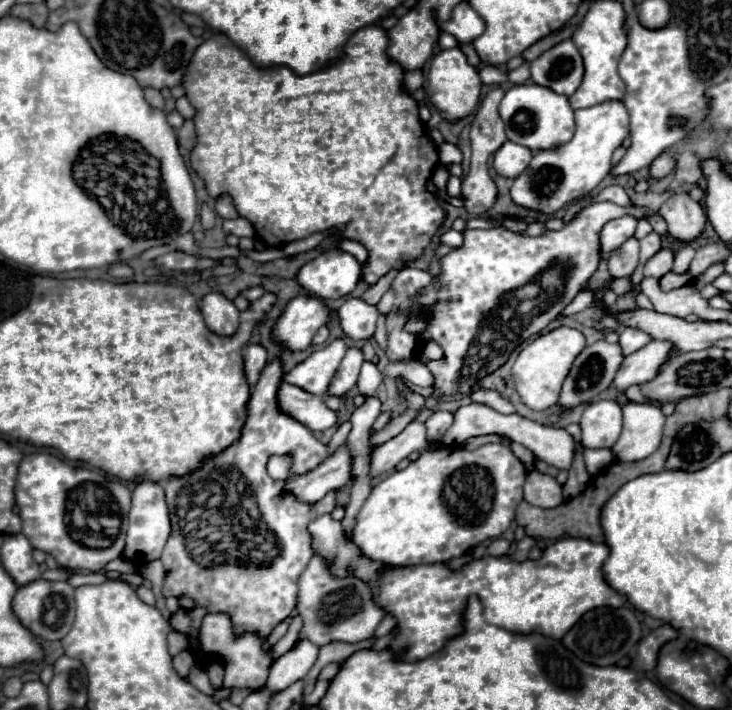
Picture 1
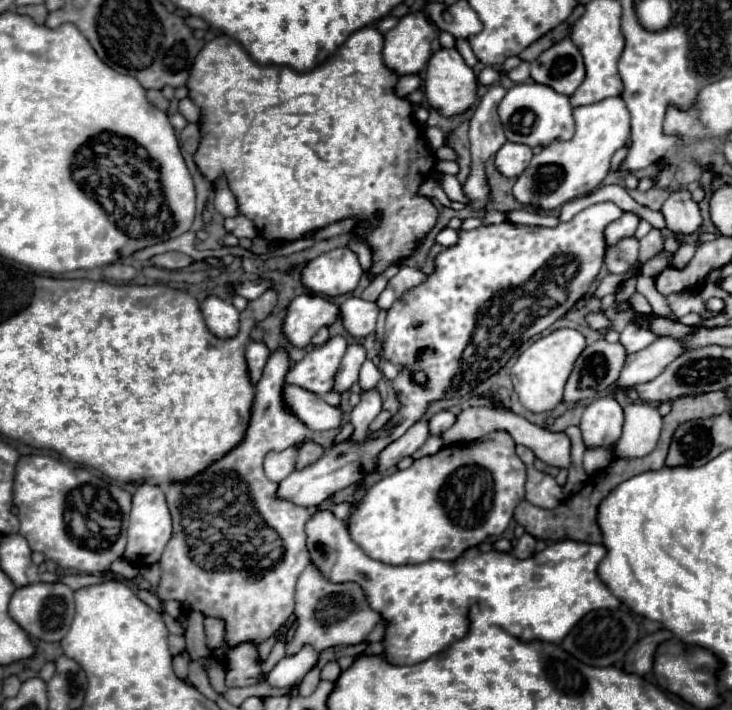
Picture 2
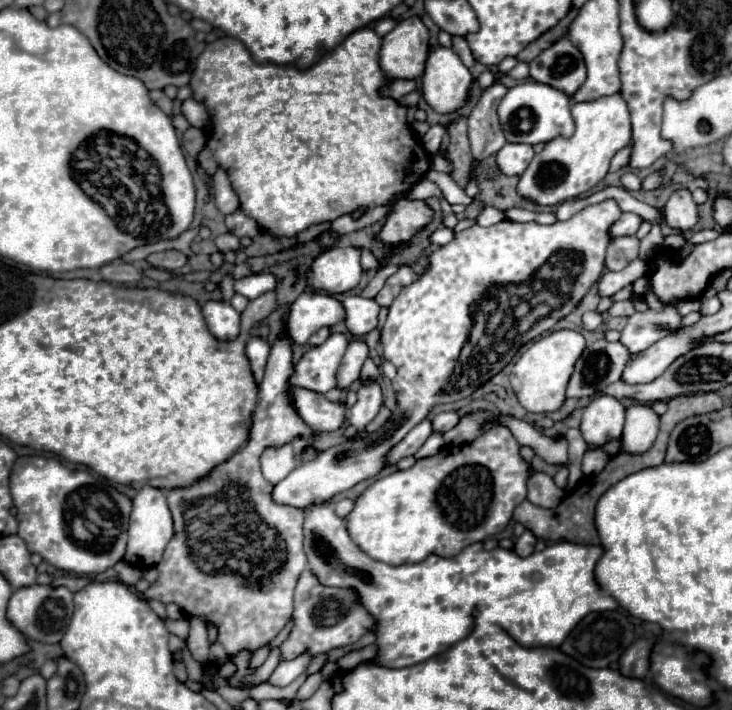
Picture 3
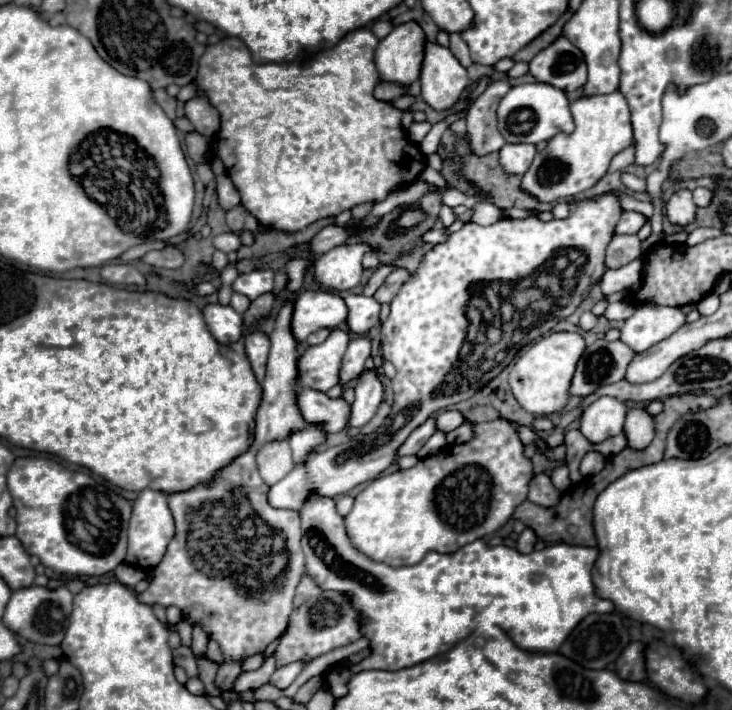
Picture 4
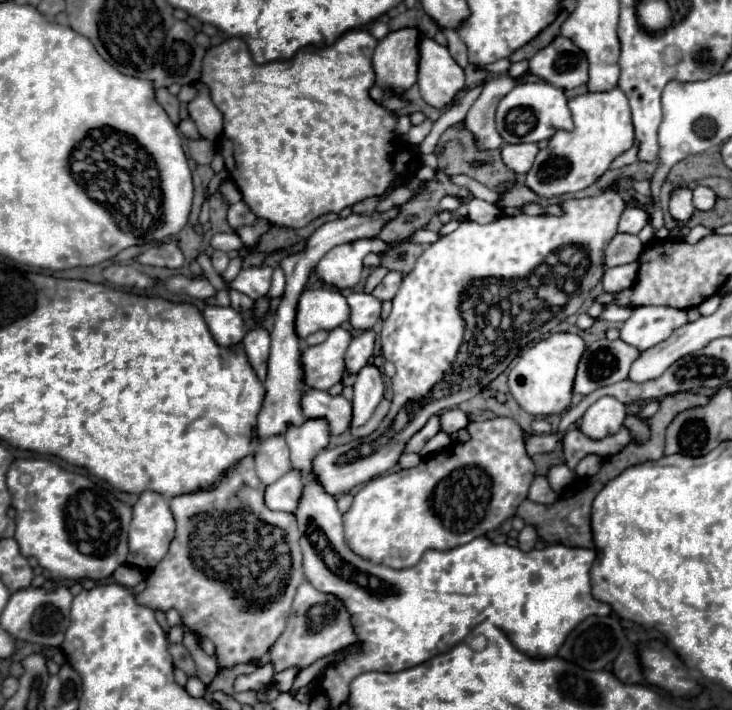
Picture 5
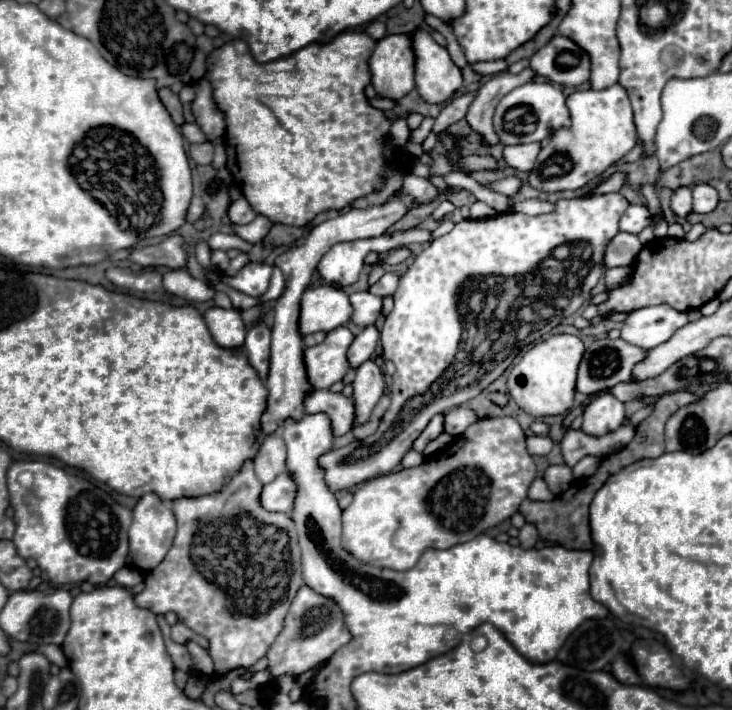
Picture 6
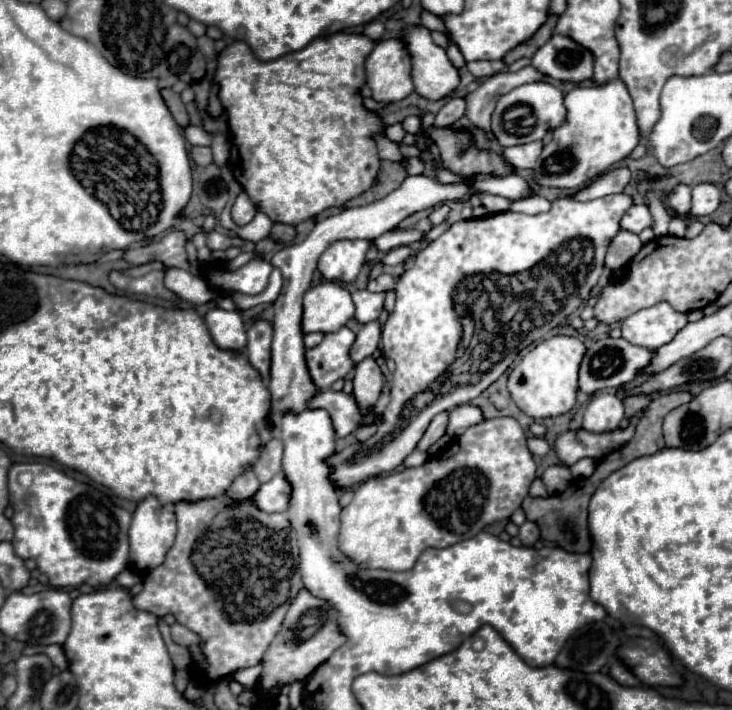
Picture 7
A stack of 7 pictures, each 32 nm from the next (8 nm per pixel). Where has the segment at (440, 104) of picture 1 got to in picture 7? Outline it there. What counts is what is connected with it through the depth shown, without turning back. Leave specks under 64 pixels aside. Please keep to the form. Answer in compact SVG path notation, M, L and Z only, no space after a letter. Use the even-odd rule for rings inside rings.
M416 26L404 34L406 50L414 62L414 88L426 100L442 100L460 84L458 68L446 56L446 50L432 42L430 30Z

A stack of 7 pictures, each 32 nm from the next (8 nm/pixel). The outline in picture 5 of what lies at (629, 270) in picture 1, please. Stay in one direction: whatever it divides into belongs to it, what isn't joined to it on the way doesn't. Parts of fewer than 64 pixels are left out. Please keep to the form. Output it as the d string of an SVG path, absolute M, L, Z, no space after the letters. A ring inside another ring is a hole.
M616 234L606 248L606 268L624 266L640 258L640 240L632 234Z

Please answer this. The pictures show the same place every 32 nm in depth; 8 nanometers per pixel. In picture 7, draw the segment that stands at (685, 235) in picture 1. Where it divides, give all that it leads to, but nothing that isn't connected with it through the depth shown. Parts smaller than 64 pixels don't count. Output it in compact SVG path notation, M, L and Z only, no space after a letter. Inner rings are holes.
M680 184L680 186L676 186L676 188L670 192L670 208L672 208L678 216L688 216L690 204L692 204L690 186Z

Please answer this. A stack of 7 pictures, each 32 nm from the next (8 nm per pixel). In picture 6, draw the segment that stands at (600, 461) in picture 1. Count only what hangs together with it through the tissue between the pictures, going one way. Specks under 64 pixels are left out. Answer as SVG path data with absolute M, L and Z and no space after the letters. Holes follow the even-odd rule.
M586 456L572 468L572 472L576 478L588 478L588 476L596 474L598 466L600 466L600 460L596 456Z

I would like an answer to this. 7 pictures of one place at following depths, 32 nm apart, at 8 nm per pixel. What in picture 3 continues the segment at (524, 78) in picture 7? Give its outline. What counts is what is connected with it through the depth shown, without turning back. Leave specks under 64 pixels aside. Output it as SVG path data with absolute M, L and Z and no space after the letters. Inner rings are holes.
M494 82L490 88L486 88L468 118L468 138L472 146L472 158L476 162L486 160L506 144L496 114L496 106L506 96L506 92L506 86Z

